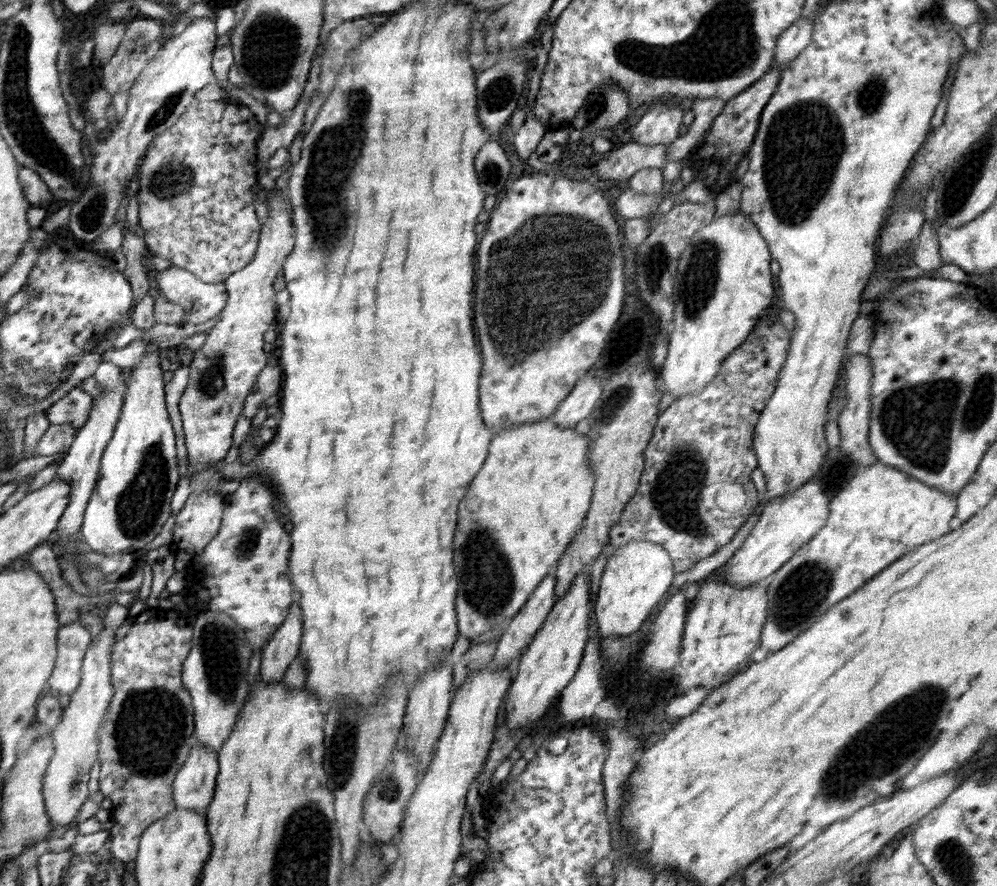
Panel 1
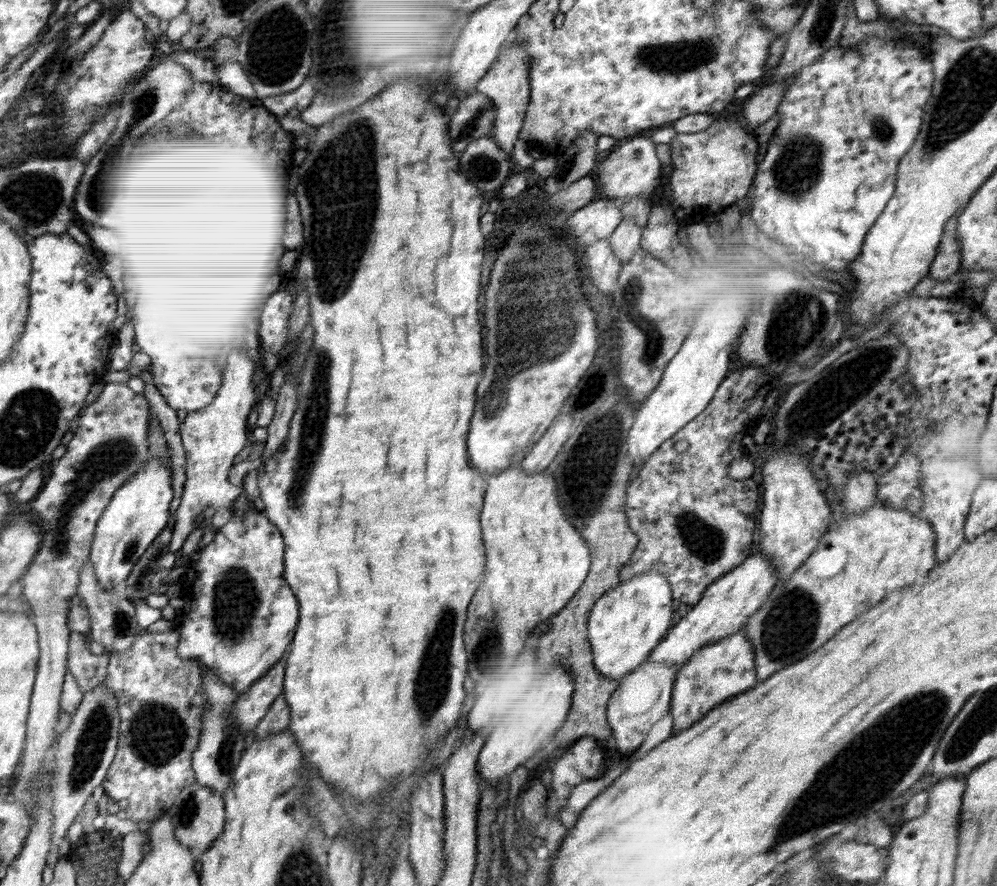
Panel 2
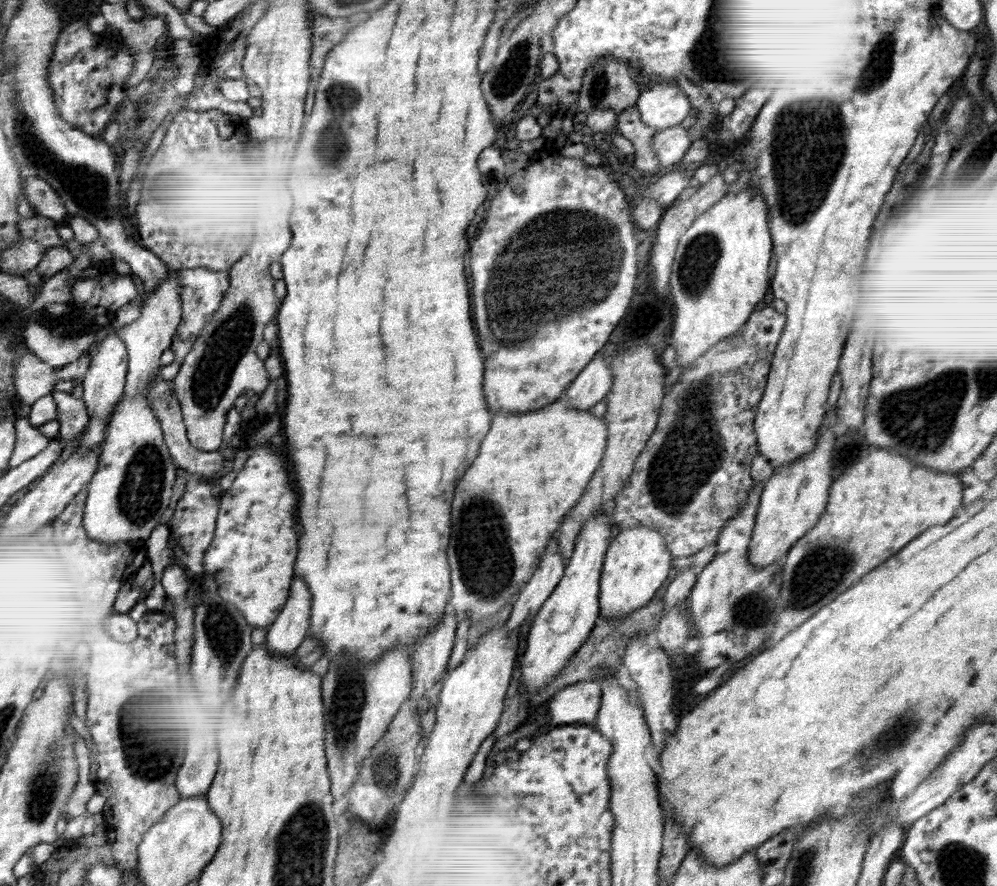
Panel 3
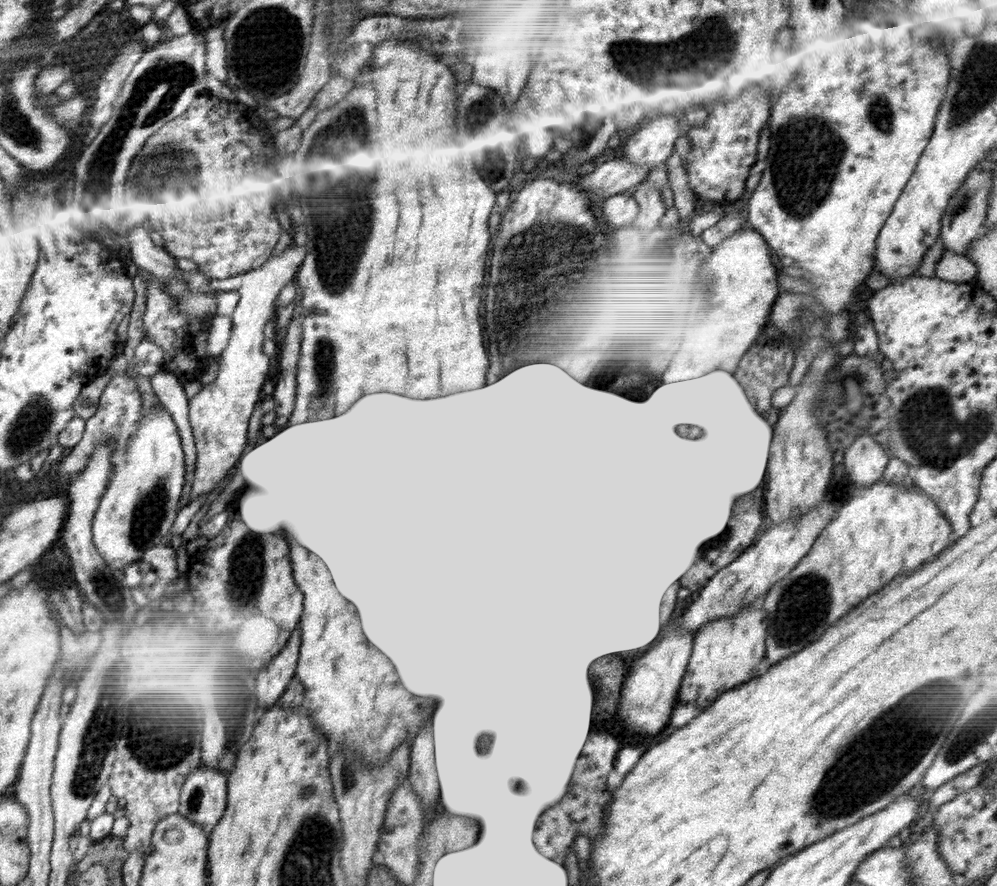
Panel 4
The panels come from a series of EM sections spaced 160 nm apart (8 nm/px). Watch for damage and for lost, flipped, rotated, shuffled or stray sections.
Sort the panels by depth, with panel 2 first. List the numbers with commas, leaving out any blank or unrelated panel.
2, 4, 1, 3

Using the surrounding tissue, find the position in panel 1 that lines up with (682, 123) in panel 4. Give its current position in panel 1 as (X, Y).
(675, 127)

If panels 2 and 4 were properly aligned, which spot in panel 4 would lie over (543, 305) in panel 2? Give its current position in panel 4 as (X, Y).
(550, 303)

